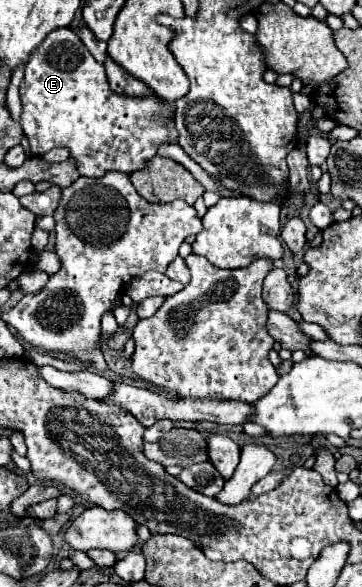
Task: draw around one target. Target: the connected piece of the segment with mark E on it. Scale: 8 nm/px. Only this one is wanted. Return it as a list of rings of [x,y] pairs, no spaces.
[[[55,29],[43,39],[43,45],[31,53],[31,61],[27,61],[23,83],[19,85],[21,99],[21,127],[25,137],[29,139],[31,153],[35,157],[45,155],[53,147],[69,147],[71,159],[75,159],[79,175],[99,179],[107,171],[135,173],[147,167],[147,163],[157,155],[159,145],[177,143],[175,129],[175,107],[173,103],[159,101],[155,97],[123,97],[111,91],[105,67],[87,53],[83,41],[79,41],[73,29]]]

